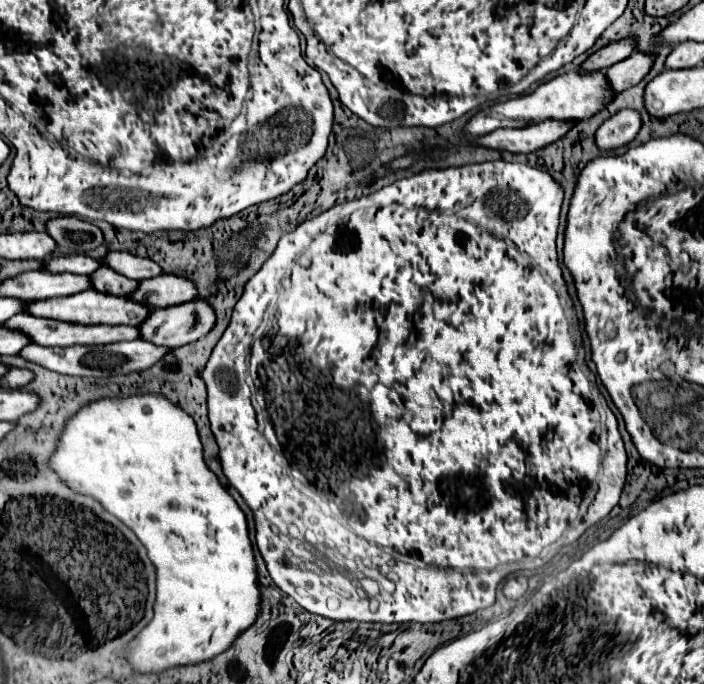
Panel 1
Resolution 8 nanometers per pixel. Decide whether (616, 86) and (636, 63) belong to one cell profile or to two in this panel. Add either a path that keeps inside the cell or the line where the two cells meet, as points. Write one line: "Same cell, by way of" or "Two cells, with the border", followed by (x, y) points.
Same cell, by way of (623, 72)

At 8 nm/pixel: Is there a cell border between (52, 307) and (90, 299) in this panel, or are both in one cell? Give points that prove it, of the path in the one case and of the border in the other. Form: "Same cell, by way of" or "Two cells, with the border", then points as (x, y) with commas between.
Same cell, by way of (71, 302)

